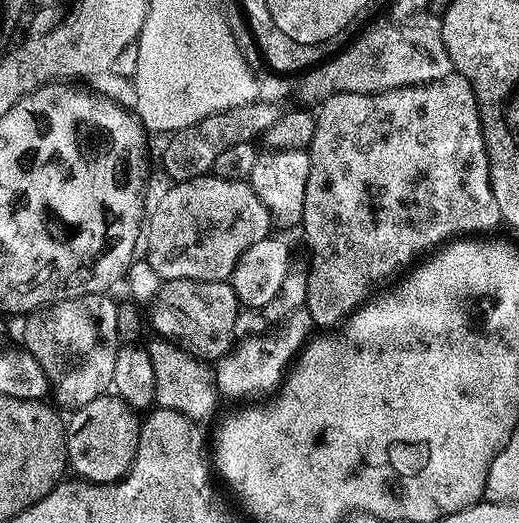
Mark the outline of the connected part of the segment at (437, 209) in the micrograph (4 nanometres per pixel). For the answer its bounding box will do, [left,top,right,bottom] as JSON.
[300,77,502,329]

